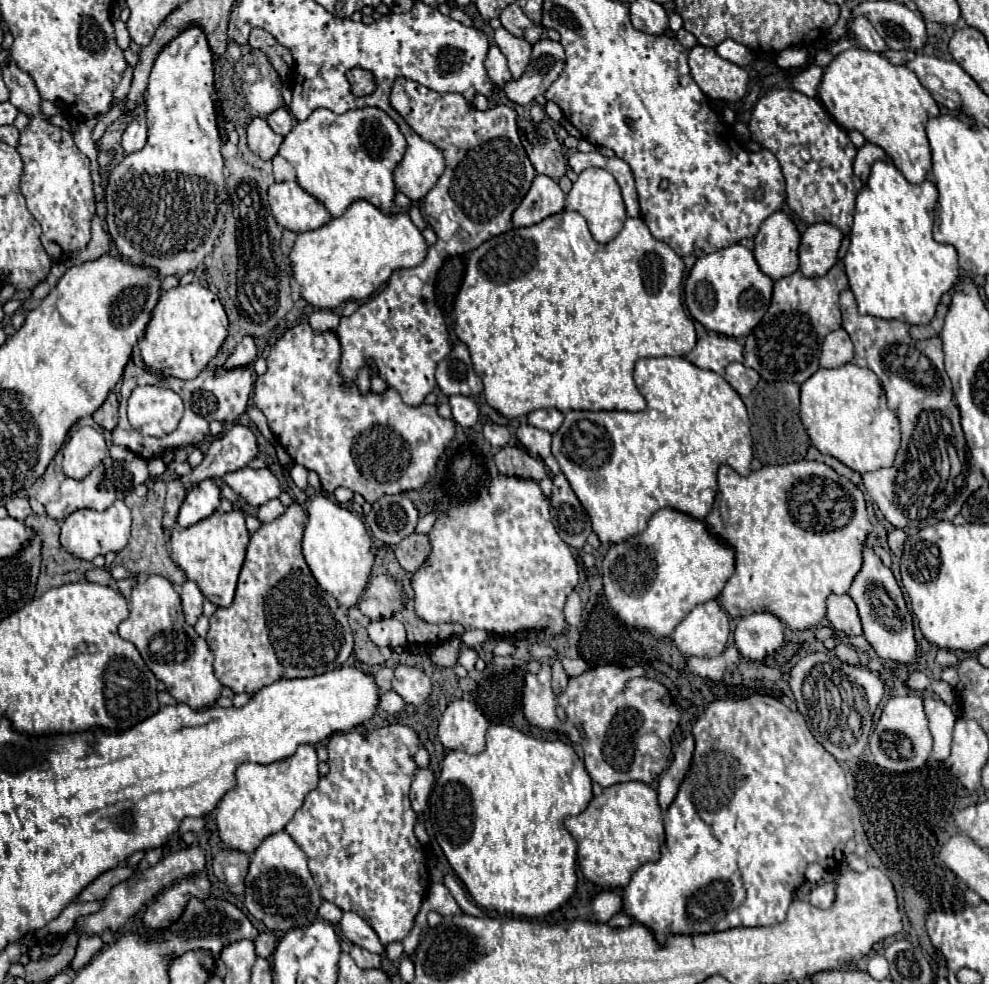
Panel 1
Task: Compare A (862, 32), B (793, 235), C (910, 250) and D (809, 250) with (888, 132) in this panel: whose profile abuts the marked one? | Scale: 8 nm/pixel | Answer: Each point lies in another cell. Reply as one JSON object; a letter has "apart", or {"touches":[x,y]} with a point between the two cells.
{"A":{"touches":[873,51]},"B":"apart","C":{"touches":[904,175]},"D":"apart"}

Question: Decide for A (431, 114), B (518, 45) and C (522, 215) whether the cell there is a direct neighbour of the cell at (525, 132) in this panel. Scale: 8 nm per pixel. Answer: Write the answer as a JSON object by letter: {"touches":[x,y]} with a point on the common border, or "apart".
{"A":{"touches":[524,147]},"B":"apart","C":{"touches":[547,176]}}

